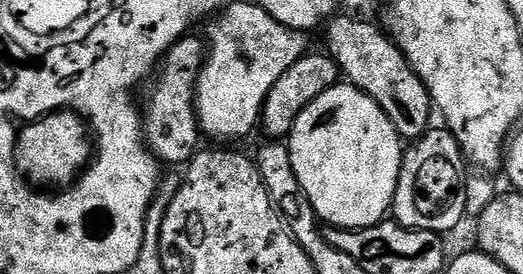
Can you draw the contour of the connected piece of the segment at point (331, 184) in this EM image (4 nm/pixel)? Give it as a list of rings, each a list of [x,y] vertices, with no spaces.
[[[351,85],[327,87],[313,103],[302,109],[286,142],[294,177],[316,210],[317,219],[329,227],[345,231],[358,231],[362,227],[385,222],[392,209],[392,198],[400,176],[402,140],[394,125],[390,125],[386,113],[382,113],[382,109],[366,92]]]

